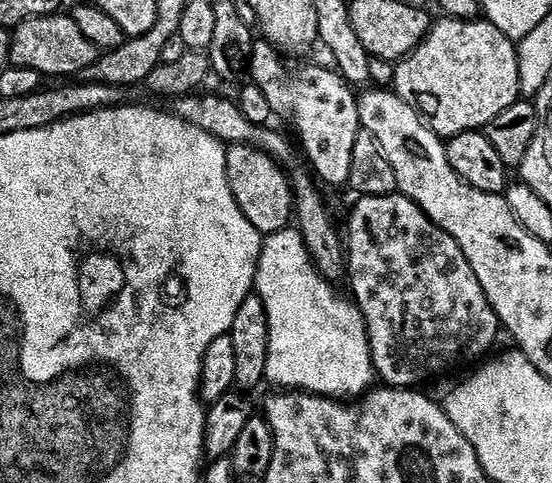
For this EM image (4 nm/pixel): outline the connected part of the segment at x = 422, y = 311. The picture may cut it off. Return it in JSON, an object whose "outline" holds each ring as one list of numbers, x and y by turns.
{"outline":[[402,195,362,196,358,201,360,201,359,204,350,212,346,232,344,228,344,268,348,273,348,280,350,276,350,288,354,291,353,303,366,323,366,338,370,343,370,361,374,363,377,379,382,379,381,383,391,390,418,390,423,387,421,384,425,380,430,380,433,376,456,367,457,364,466,364,469,360,480,359,493,346,498,334,500,335,500,323,492,306,489,305,488,298,485,297,484,290,481,289,480,282,477,281,476,274,472,272,472,267,458,249,457,242,438,231,421,209]]}

